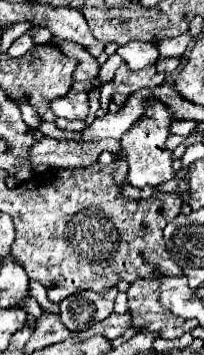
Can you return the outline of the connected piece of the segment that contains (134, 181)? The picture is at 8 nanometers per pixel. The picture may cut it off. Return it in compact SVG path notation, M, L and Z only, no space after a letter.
M155 102L147 108L147 112L141 116L141 120L121 138L121 148L127 152L127 164L129 164L127 182L131 186L135 186L135 188L159 186L159 184L175 178L175 170L171 166L171 150L165 146L165 142L171 134L169 130L171 130L173 122L177 122L173 110L161 102Z

